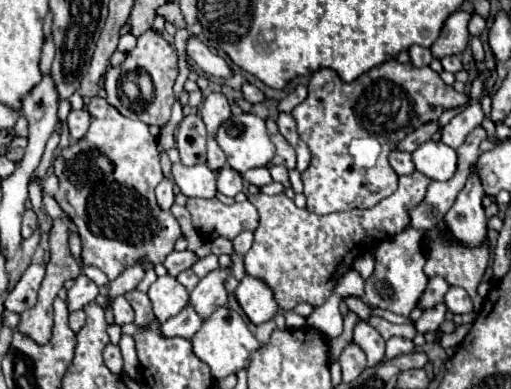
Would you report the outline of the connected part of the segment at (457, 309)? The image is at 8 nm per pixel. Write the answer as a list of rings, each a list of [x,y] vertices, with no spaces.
[[[450,287],[448,293],[444,295],[444,305],[448,307],[450,313],[472,313],[472,299],[468,293],[460,287]]]

